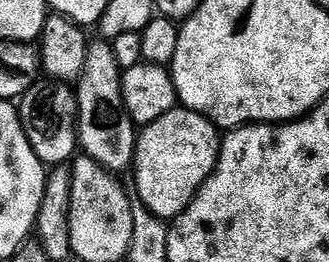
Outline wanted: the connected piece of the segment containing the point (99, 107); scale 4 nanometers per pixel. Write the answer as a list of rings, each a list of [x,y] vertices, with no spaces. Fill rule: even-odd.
[[[98,41],[88,45],[83,74],[77,79],[77,142],[81,150],[83,146],[82,153],[86,157],[97,160],[106,170],[130,171],[135,160],[137,127],[123,103],[123,79],[114,49],[106,41]]]

